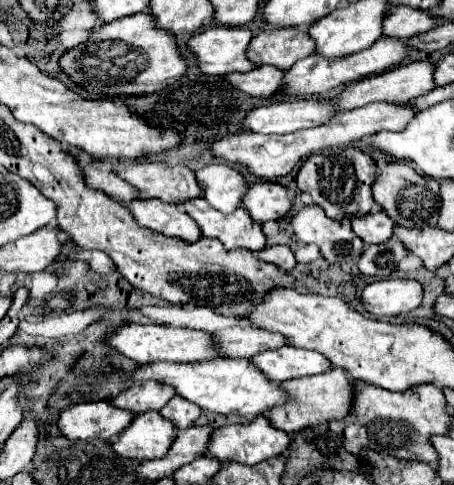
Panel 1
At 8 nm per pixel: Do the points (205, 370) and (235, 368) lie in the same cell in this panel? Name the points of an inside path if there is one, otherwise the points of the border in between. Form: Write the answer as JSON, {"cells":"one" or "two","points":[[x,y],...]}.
{"cells":"one","points":[[220,372]]}

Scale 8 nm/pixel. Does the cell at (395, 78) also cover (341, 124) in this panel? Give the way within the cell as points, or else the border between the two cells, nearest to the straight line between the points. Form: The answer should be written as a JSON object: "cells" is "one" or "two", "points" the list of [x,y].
{"cells":"two","points":[[341,112],[357,109],[358,107],[364,107],[364,105],[369,105],[370,103],[375,102],[405,103]]}

